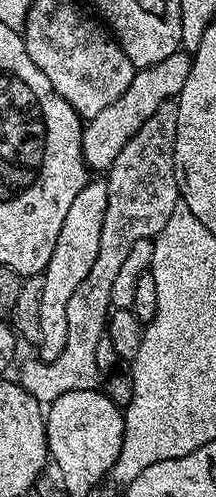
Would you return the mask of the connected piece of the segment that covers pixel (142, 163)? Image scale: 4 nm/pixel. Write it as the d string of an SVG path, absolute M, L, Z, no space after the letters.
M176 101L165 102L155 108L155 116L147 119L143 128L139 128L139 132L127 140L123 152L115 156L107 172L107 216L103 216L103 232L99 235L99 256L95 256L91 272L87 272L79 288L71 292L71 300L67 304L67 344L63 344L63 352L59 352L54 362L32 360L20 363L19 384L31 396L35 396L37 402L50 404L65 392L75 389L98 389L101 373L99 364L95 364L95 351L99 340L107 332L115 276L127 252L131 252L135 245L135 240L156 238L179 205L177 165L173 159L178 124Z

